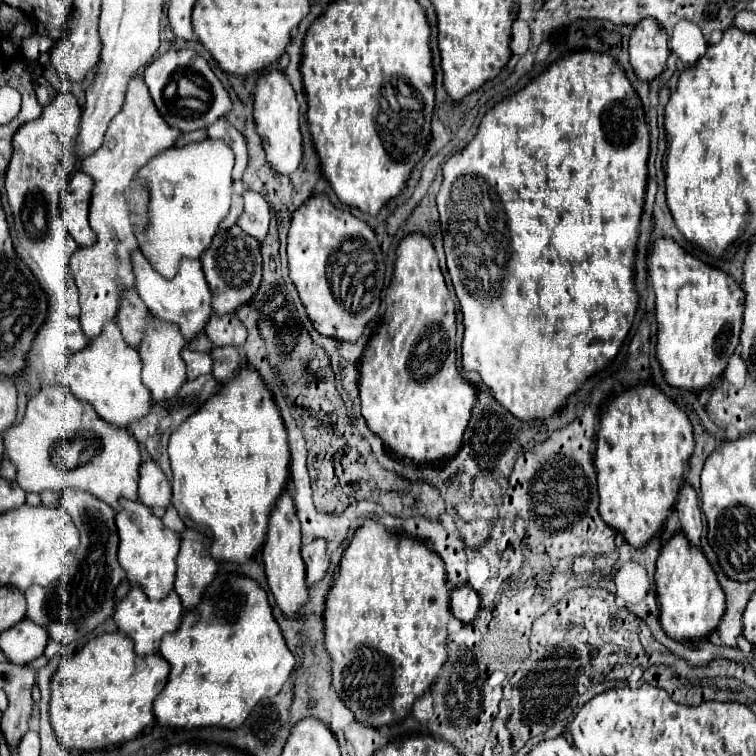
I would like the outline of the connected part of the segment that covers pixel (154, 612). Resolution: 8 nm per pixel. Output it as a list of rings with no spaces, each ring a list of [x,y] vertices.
[[[132,584],[130,594],[116,606],[114,622],[116,622],[116,626],[118,626],[118,630],[122,634],[126,634],[126,636],[130,636],[134,640],[138,656],[152,656],[152,654],[158,652],[162,636],[170,634],[170,632],[176,632],[180,628],[182,614],[184,614],[184,608],[182,608],[180,598],[178,598],[176,592],[170,592],[164,600],[156,602],[156,600],[148,598],[142,588]]]

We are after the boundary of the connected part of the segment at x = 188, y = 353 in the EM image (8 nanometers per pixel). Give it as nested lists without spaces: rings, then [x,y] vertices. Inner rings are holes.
[[[190,348],[182,350],[182,360],[186,362],[186,374],[188,380],[194,380],[202,374],[210,374],[212,372],[212,356],[208,352],[196,352]]]

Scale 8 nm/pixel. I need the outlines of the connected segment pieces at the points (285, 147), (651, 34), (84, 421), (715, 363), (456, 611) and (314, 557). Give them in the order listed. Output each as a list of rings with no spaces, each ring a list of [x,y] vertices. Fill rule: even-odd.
[[[278,70],[264,72],[254,90],[254,122],[266,152],[266,162],[276,174],[292,174],[300,166],[302,134],[298,118],[300,118],[300,104],[288,78]]]
[[[644,18],[630,36],[630,64],[642,82],[652,82],[666,70],[668,34],[654,18]]]
[[[44,386],[36,396],[30,398],[24,420],[18,426],[12,426],[4,432],[4,446],[6,446],[6,456],[16,464],[18,468],[18,484],[26,490],[26,492],[40,492],[40,490],[60,490],[60,488],[76,488],[76,490],[84,490],[90,492],[92,496],[104,500],[106,504],[110,504],[114,510],[120,508],[120,498],[126,500],[138,500],[138,466],[140,466],[140,446],[136,442],[136,438],[132,438],[132,434],[128,430],[118,430],[116,426],[108,426],[106,422],[102,422],[102,418],[98,418],[98,414],[92,410],[92,406],[78,402],[74,398],[74,394],[66,388],[66,386]],[[72,440],[82,440],[82,454],[80,454],[80,462],[72,468],[68,468],[62,458],[60,458],[60,450],[64,448],[64,444],[72,442]]]
[[[662,238],[650,254],[650,282],[656,292],[658,348],[664,380],[674,388],[702,392],[724,374],[740,342],[744,290],[722,270],[706,266],[682,246]]]
[[[460,586],[452,592],[450,600],[452,614],[462,622],[472,622],[480,610],[480,596],[470,586]]]
[[[316,538],[314,542],[302,546],[302,558],[304,558],[304,564],[306,564],[308,586],[320,582],[330,568],[330,556],[326,554],[326,540]]]

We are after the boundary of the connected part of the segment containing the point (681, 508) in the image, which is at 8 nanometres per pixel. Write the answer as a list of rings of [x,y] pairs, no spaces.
[[[684,486],[680,490],[680,498],[676,504],[676,512],[682,522],[684,536],[688,542],[696,548],[700,548],[700,536],[702,536],[702,512],[698,506],[698,494],[692,486]]]

